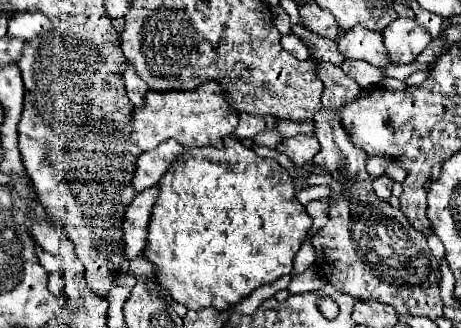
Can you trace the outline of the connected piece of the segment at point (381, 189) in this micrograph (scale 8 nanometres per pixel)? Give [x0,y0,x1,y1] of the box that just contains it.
[372,175,394,201]

